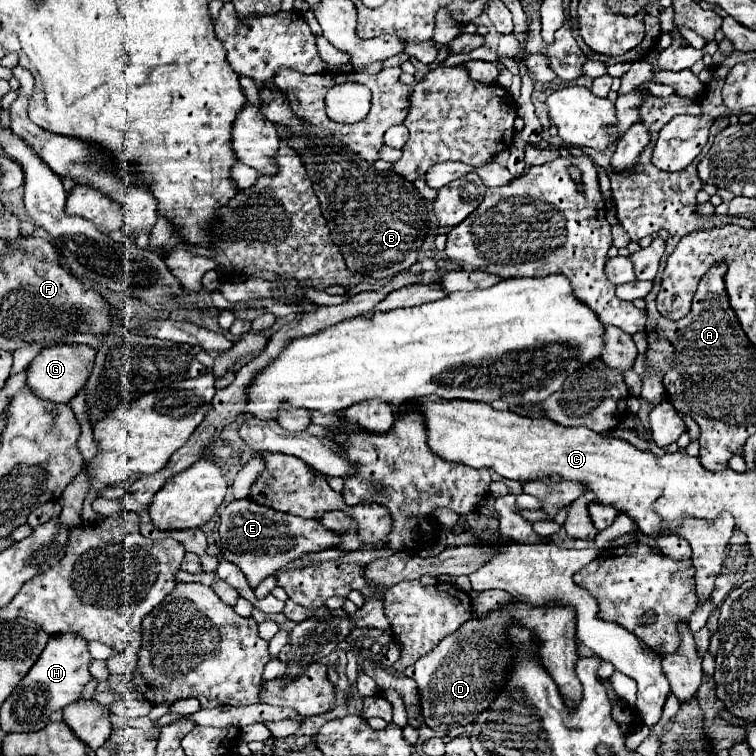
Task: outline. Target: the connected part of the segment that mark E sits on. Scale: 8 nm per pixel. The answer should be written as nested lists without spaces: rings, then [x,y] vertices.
[[[250,497],[232,501],[226,505],[226,509],[220,513],[218,533],[220,533],[220,541],[218,541],[220,551],[228,561],[236,563],[242,569],[252,589],[264,577],[282,569],[292,559],[310,551],[324,551],[338,545],[336,533],[328,531],[318,521],[280,513],[276,509],[270,509],[252,501]]]

